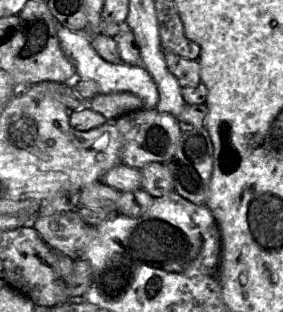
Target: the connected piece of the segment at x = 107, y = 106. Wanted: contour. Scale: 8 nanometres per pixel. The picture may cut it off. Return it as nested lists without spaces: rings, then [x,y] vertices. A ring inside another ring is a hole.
[[[130,92],[100,93],[91,100],[88,108],[102,114],[108,121],[114,121],[124,114],[143,109],[143,102]]]

